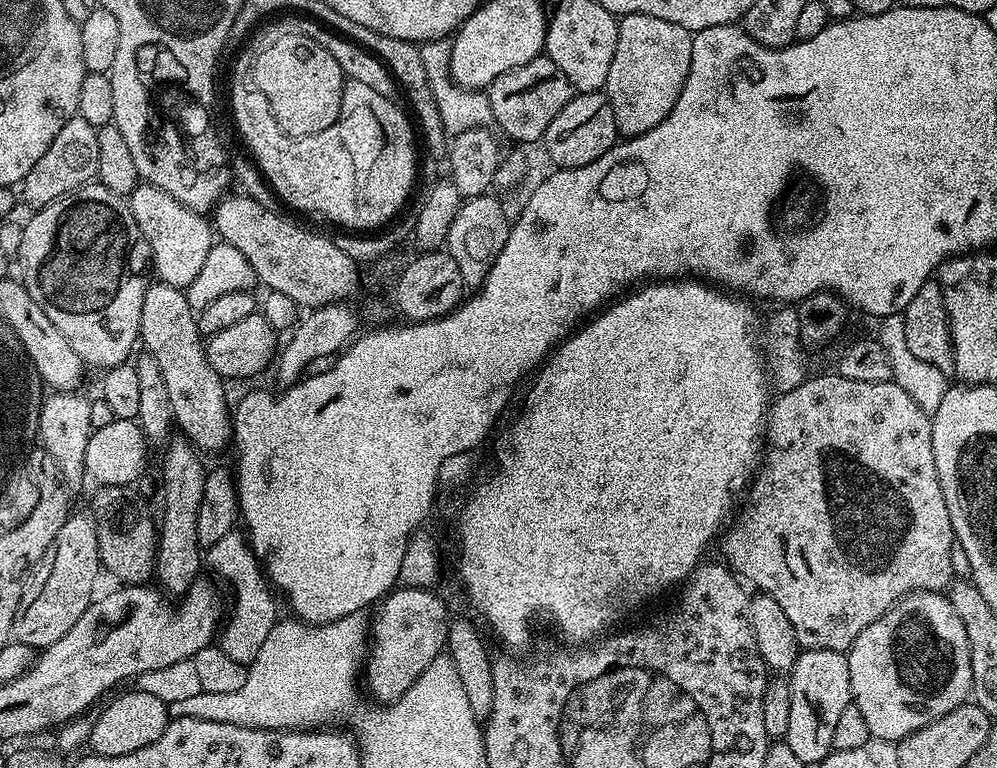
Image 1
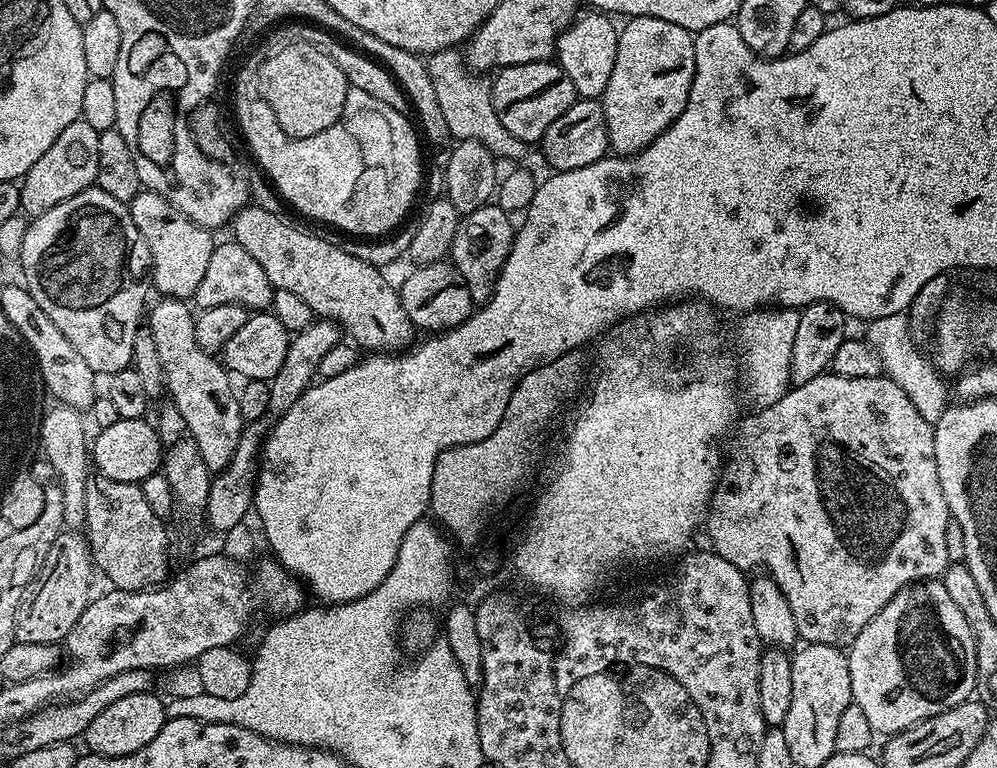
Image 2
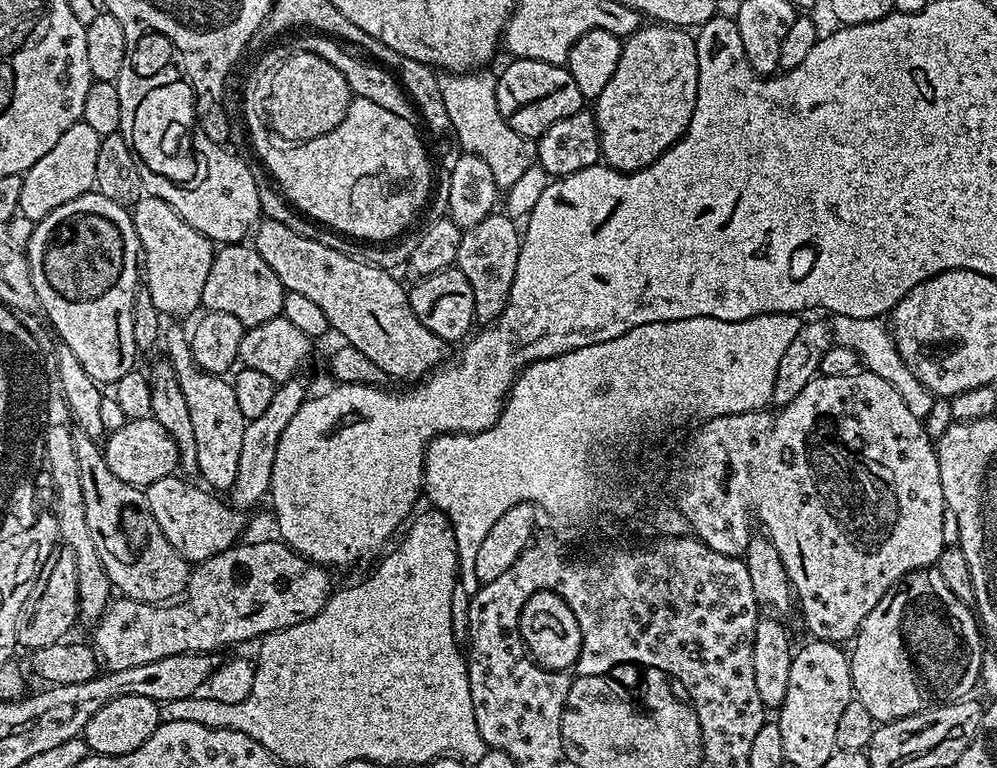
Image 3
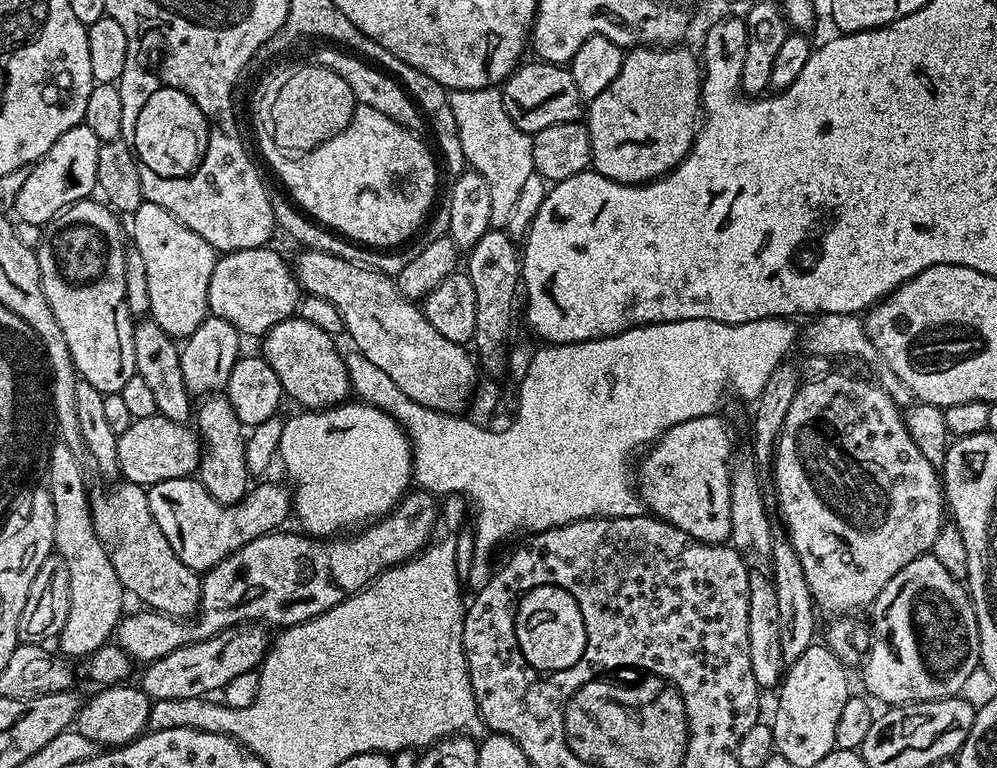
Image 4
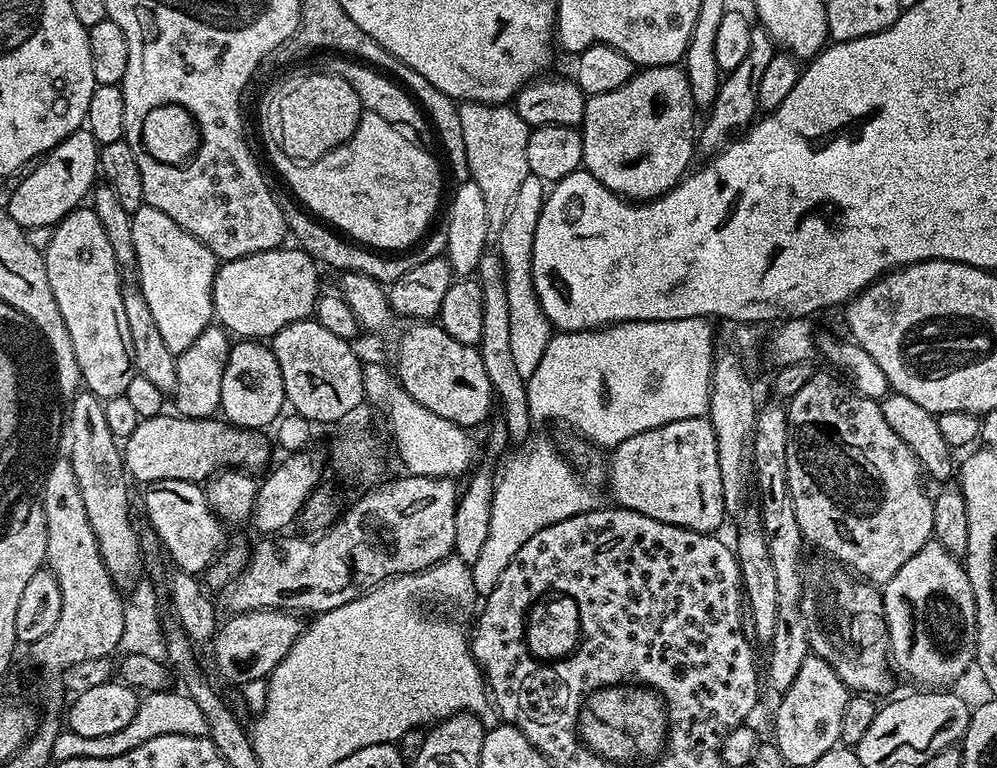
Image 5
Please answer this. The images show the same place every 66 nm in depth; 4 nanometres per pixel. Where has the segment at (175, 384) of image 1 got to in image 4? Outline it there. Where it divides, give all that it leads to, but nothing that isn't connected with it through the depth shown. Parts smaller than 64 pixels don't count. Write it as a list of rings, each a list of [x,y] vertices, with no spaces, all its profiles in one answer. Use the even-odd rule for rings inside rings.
[[[213,394],[201,399],[194,412],[194,424],[202,441],[198,469],[201,486],[220,504],[240,503],[250,491],[250,473],[244,453],[246,432],[234,414],[234,406],[230,406],[227,395]]]

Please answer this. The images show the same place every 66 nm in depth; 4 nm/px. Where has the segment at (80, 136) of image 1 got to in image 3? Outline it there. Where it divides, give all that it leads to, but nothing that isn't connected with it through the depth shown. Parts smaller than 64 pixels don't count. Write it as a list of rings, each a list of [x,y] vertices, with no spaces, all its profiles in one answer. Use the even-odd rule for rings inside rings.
[[[82,122],[70,126],[70,130],[66,130],[66,134],[58,138],[58,142],[54,142],[54,147],[46,150],[46,154],[42,154],[42,158],[38,158],[38,162],[34,162],[34,166],[30,166],[27,172],[23,173],[19,215],[37,222],[63,203],[93,191],[99,145],[100,136],[94,134],[90,126]]]

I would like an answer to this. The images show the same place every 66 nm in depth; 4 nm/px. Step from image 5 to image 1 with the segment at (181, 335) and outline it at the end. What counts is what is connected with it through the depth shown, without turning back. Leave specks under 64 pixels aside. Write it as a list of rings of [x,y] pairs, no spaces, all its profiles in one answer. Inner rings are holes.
[[[144,182],[134,189],[130,197],[130,209],[134,222],[140,228],[140,233],[149,244],[150,260],[156,267],[155,279],[172,288],[187,290],[198,270],[206,263],[206,254],[210,254],[214,243],[214,228],[208,224],[199,212],[192,212],[184,204],[160,188],[154,188]]]

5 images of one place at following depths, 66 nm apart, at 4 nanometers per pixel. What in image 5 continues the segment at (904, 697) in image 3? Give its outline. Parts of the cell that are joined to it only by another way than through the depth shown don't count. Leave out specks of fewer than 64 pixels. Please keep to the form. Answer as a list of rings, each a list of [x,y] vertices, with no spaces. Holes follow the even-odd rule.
[[[929,542],[926,546],[922,546],[922,550],[918,550],[918,554],[914,554],[914,558],[910,558],[910,562],[906,562],[898,570],[898,574],[894,574],[894,578],[890,578],[888,583],[883,585],[882,595],[884,598],[884,617],[888,623],[888,638],[890,641],[890,656],[894,661],[894,668],[897,673],[901,672],[904,676],[909,676],[913,680],[913,685],[923,686],[928,690],[944,690],[963,674],[969,667],[973,667],[976,659],[976,599],[974,598],[974,590],[970,586],[970,578],[968,577],[968,569],[957,557],[953,556],[943,544],[939,542]]]

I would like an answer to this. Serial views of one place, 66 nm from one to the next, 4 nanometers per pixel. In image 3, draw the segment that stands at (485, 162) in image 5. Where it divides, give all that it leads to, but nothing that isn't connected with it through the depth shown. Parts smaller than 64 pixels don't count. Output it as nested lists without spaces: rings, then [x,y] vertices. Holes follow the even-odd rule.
[[[487,72],[443,73],[439,75],[439,90],[450,117],[454,136],[458,138],[459,147],[482,158],[491,173],[497,187],[507,190],[530,166],[537,163],[536,141],[526,139],[511,130],[502,118],[497,104],[496,76]]]

